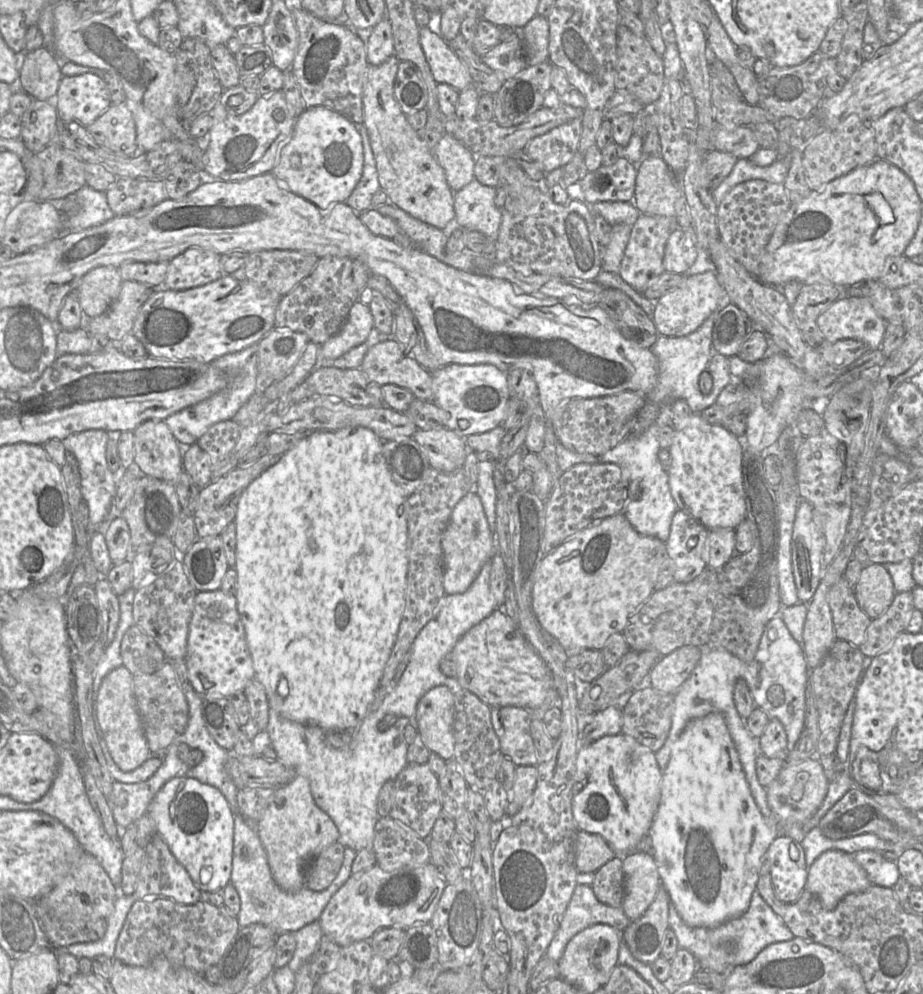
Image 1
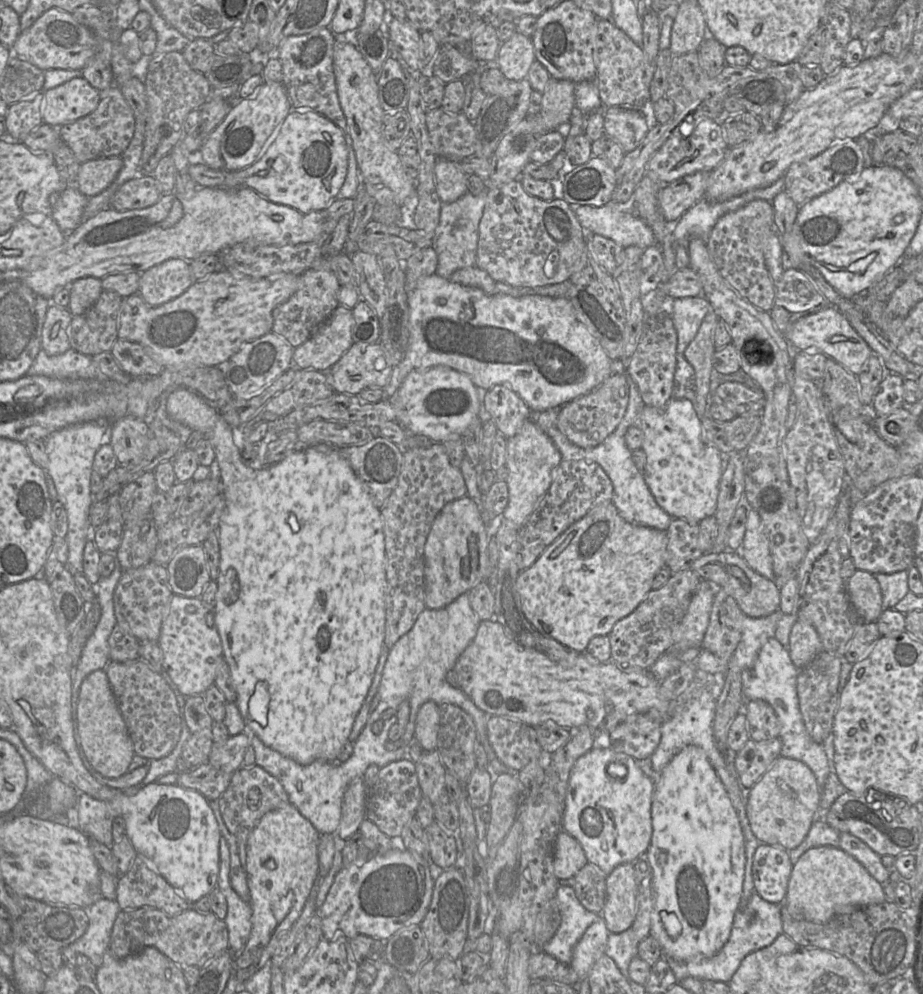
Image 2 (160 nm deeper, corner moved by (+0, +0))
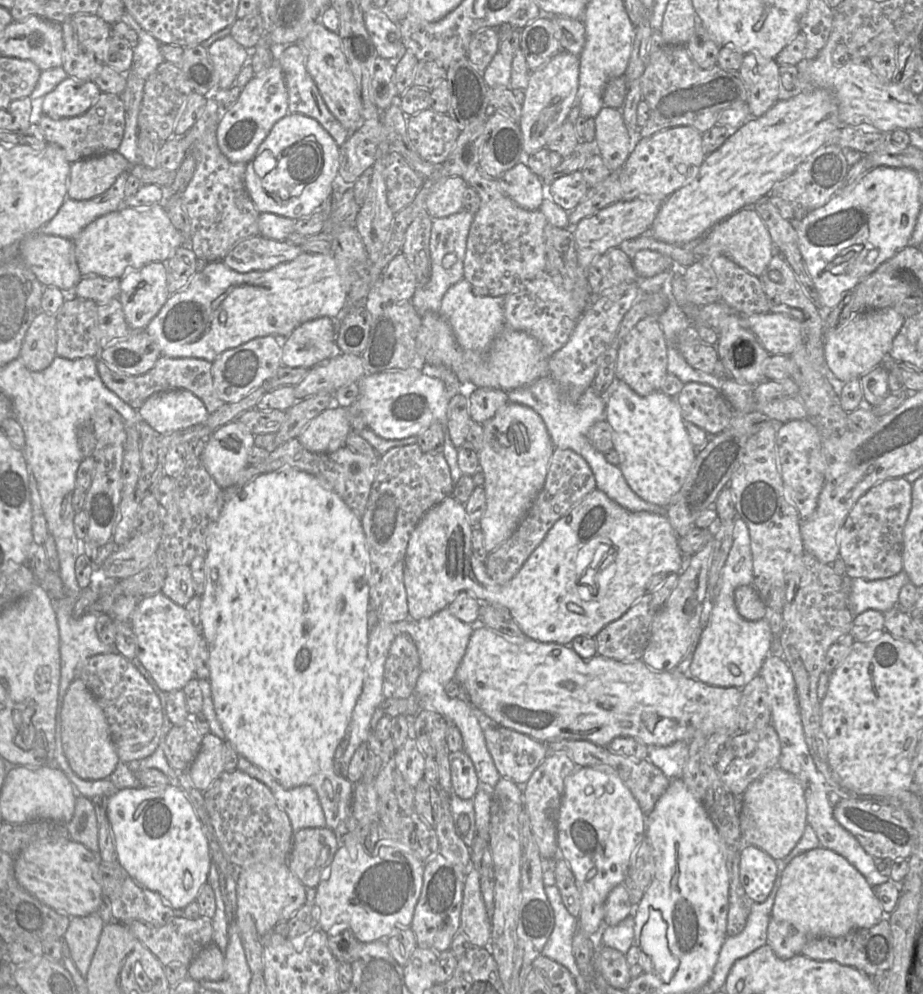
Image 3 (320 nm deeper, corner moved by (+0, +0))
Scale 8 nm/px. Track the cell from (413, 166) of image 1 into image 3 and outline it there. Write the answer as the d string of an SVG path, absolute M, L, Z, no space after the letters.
M316 23L311 32L298 42L306 53L306 69L314 80L326 106L343 127L352 133L363 124L356 82L342 50L338 33Z

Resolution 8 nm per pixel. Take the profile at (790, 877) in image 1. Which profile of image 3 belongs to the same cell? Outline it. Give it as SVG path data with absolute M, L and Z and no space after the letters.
M746 845L740 854L739 877L747 896L756 903L764 902L777 877L778 862L758 847Z

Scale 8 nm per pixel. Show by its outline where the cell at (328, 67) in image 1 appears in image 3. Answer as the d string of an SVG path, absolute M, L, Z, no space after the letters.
M299 43L280 47L277 61L282 68L288 91L289 113L299 113L315 119L334 139L338 146L342 145L349 136L349 132L334 117L326 106L314 80L306 69L306 53Z

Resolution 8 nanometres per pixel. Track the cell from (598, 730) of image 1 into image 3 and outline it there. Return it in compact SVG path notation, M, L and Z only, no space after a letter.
M564 752L545 757L523 786L523 807L526 808L534 839L543 860L562 858L557 844L557 824L561 806L564 780L572 773L575 764Z

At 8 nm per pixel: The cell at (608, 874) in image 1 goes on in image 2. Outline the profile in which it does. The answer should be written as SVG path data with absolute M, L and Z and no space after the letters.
M587 863L574 876L574 889L578 901L587 910L601 913L606 898L607 874L596 864Z

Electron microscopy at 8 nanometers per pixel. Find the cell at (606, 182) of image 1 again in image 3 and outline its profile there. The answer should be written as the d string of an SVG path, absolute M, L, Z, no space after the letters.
M581 171L556 179L549 189L552 200L567 212L573 210L589 191Z

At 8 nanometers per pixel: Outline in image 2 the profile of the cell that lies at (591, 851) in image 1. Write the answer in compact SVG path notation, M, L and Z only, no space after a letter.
M561 831L555 841L553 866L558 879L569 879L588 863L581 844L566 831Z

